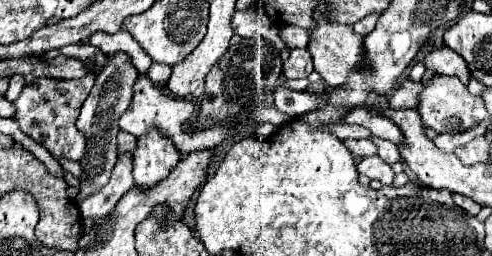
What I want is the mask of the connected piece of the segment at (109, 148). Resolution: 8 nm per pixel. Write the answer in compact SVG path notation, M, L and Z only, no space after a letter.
M117 52L117 60L111 60L101 74L95 78L95 86L91 94L87 96L81 114L77 118L77 128L85 134L85 144L87 152L81 158L81 186L79 186L79 196L77 202L93 196L99 192L111 178L111 170L117 162L117 134L119 134L119 118L129 108L133 100L133 84L137 78L137 70L131 64L131 58L125 52Z

